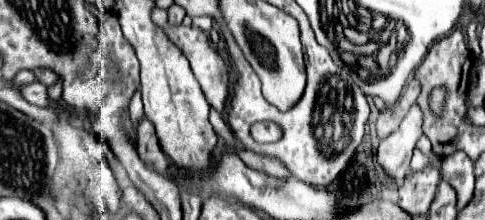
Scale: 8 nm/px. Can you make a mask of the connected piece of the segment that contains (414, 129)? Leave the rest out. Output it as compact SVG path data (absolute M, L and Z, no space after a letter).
M413 104L405 120L401 122L399 130L381 140L377 150L377 162L395 182L405 178L415 144L421 136L423 136L423 110L419 108L419 104Z

